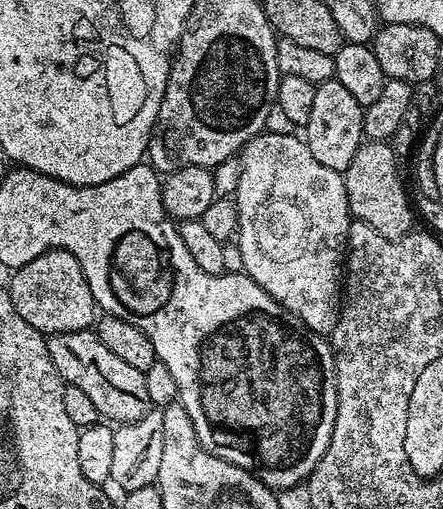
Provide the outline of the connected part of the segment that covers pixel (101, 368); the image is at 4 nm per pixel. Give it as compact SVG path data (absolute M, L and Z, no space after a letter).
M92 328L83 331L71 331L70 333L54 333L48 338L47 344L51 355L51 363L55 363L55 371L59 371L62 381L66 385L80 387L91 398L91 403L95 403L98 414L106 422L124 423L134 421L142 417L144 413L149 412L151 406L147 399L147 383L145 382L144 372L123 363L123 359L119 359L119 355L115 355L115 351L109 350L98 339Z

